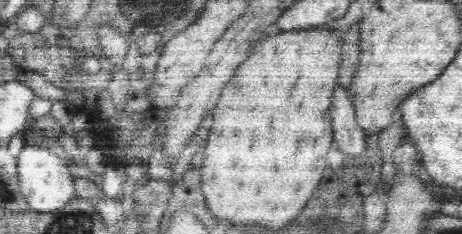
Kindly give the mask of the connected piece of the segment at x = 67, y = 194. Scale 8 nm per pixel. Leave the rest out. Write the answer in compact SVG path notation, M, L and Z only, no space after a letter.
M25 145L18 155L16 169L20 192L29 202L30 210L51 213L75 198L74 178L69 173L68 164L51 154L45 146Z

